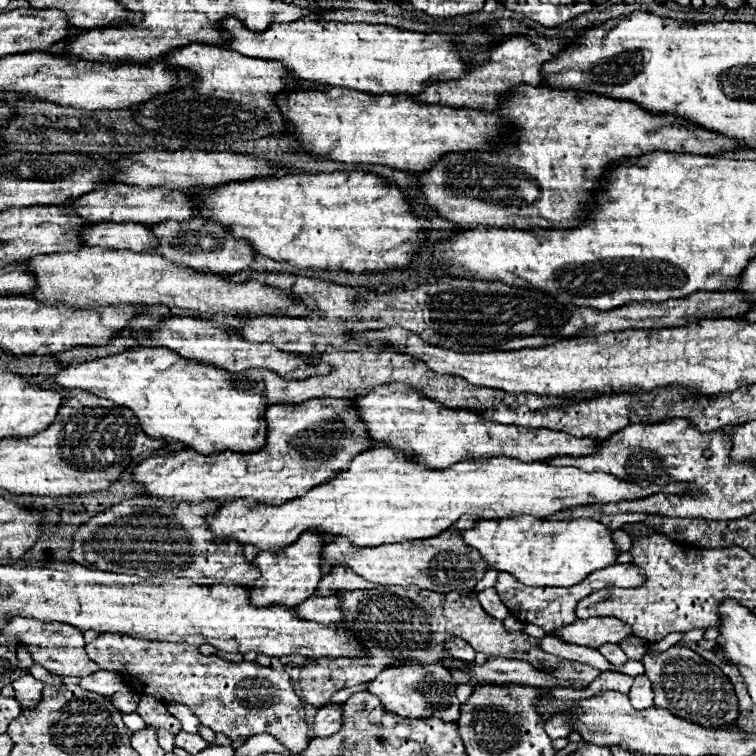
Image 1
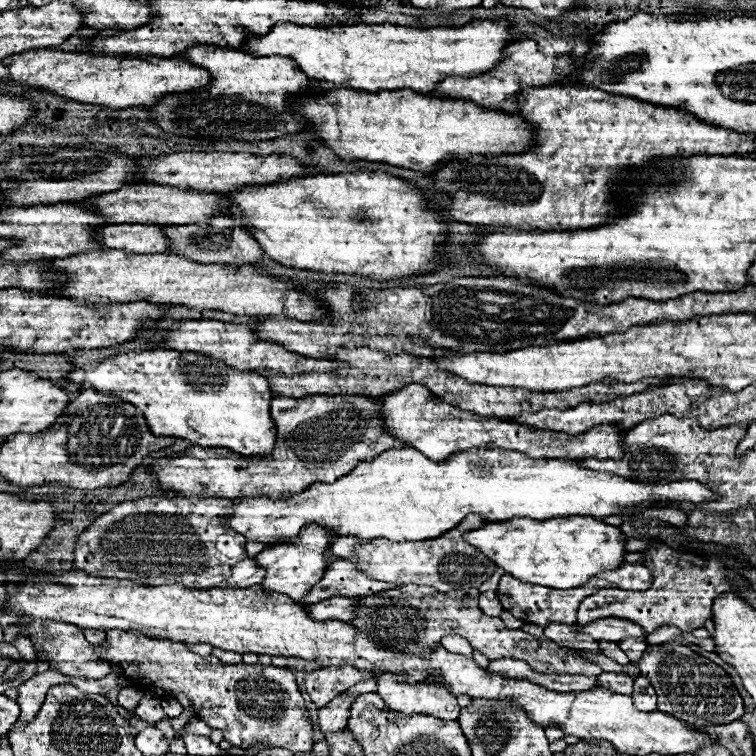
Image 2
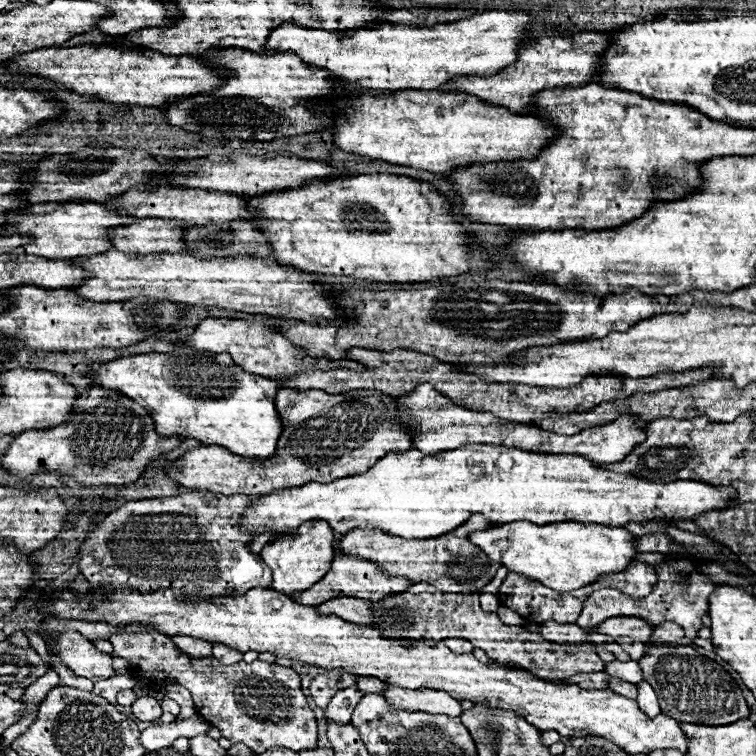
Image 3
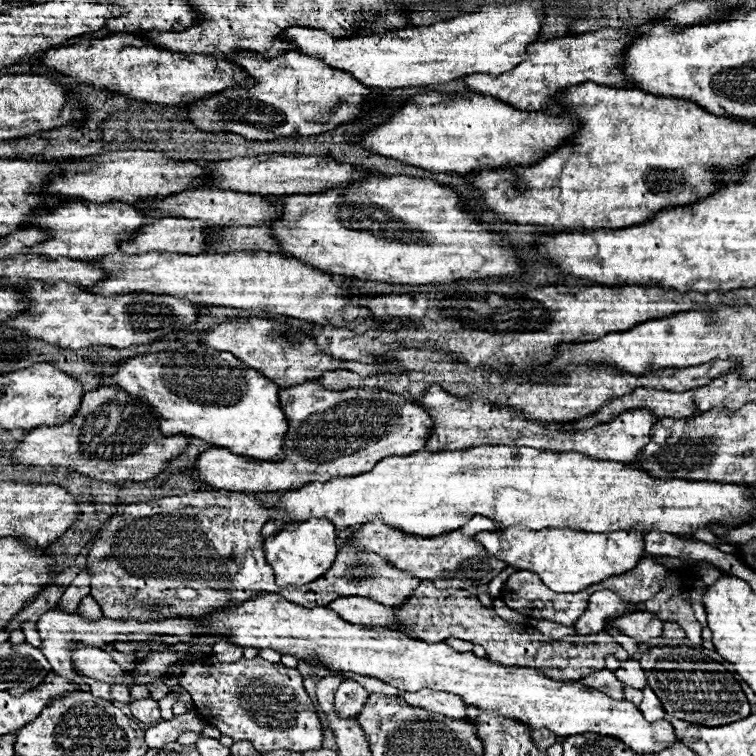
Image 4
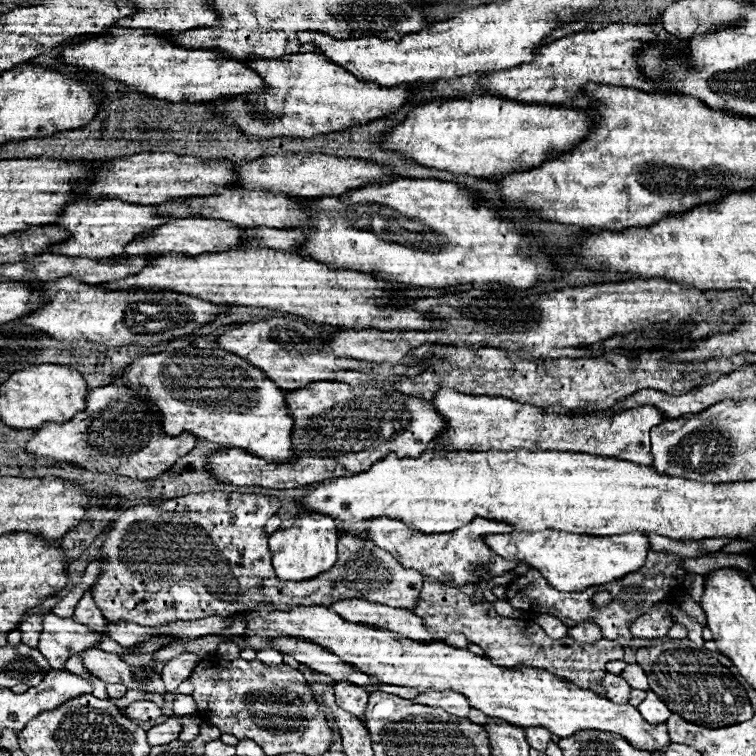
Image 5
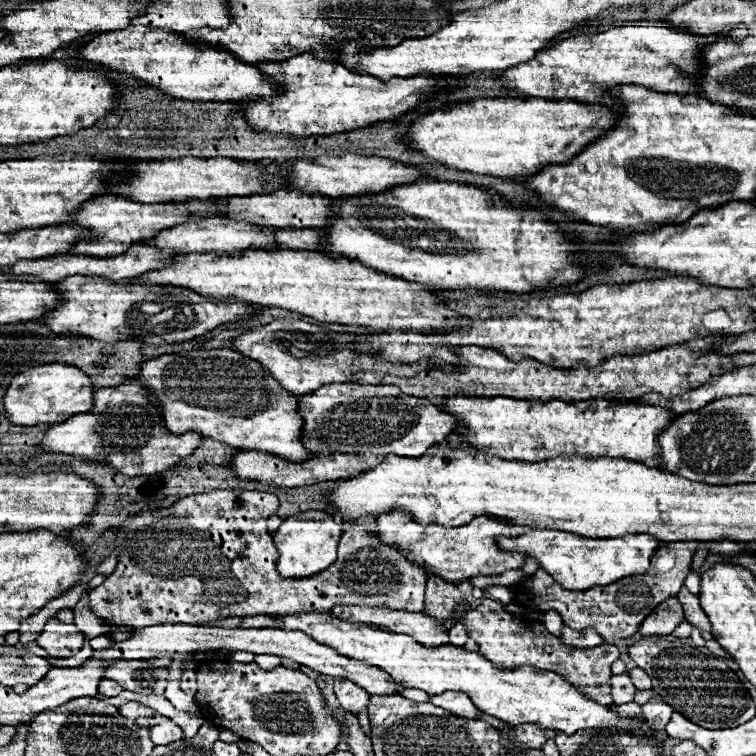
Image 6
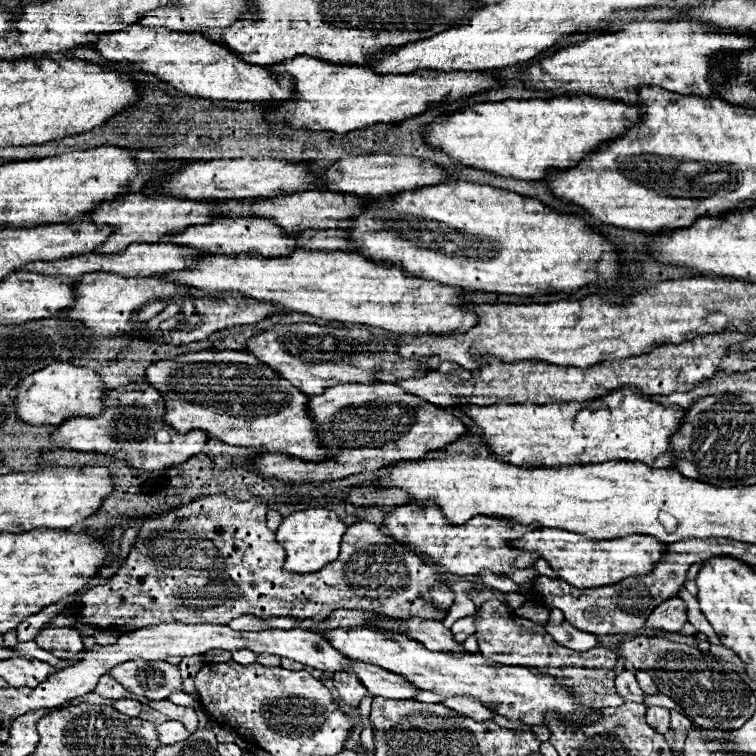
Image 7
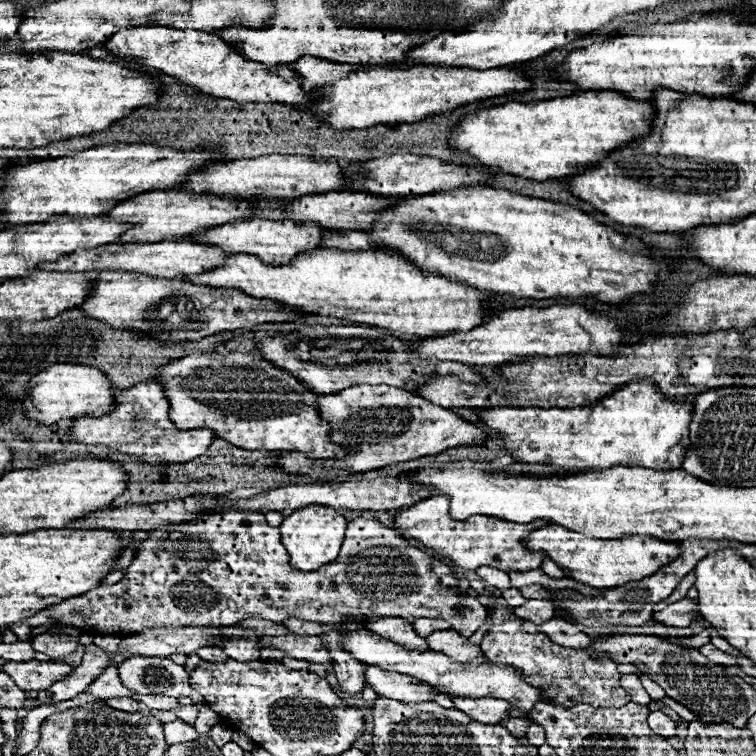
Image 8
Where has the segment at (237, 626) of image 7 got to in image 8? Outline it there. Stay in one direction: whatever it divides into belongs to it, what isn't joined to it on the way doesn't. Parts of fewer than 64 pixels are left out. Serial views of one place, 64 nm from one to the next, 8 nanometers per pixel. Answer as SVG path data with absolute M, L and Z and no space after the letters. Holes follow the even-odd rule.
M254 618L254 620L244 620L244 622L238 622L242 628L258 628L262 630L264 636L284 636L284 634L290 634L288 628L280 626L280 624L272 624L268 620L260 620L260 618Z

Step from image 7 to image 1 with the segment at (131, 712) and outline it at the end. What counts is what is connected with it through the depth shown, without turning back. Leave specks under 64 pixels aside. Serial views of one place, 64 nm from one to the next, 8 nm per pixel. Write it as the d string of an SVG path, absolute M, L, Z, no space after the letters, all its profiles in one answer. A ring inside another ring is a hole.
M142 696L136 712L142 716L142 720L144 720L148 726L166 728L166 730L170 730L172 734L178 734L178 732L182 730L180 720L174 718L172 714L168 714L166 706L164 706L164 704L158 704L158 700L154 700L152 696Z

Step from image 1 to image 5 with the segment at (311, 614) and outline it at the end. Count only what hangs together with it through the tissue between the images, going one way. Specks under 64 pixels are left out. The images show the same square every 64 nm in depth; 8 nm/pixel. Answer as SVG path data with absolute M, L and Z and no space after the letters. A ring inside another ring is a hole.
M342 600L342 602L334 602L332 610L338 612L344 620L350 620L356 624L372 624L378 628L394 630L402 636L410 636L412 640L434 642L424 620L404 608L390 608L390 606L372 604L366 600Z

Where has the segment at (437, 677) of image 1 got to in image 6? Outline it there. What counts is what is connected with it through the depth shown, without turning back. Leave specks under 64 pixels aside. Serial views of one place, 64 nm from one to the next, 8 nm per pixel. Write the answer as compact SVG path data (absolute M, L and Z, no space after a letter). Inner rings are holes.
M444 692L444 694L432 696L430 702L434 706L440 706L440 708L456 714L456 716L464 716L464 718L478 718L480 716L480 710L474 708L474 702L460 692Z

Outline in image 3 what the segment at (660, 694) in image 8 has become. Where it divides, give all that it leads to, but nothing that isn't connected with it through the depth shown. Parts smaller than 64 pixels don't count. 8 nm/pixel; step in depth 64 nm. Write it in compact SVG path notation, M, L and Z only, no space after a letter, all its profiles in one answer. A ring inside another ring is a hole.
M616 660L616 662L606 666L606 672L610 676L626 680L626 682L630 682L634 686L638 686L638 682L642 682L642 670L640 670L638 662L634 662L634 660L630 660L630 662L618 662Z

